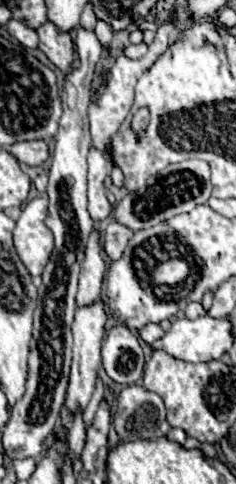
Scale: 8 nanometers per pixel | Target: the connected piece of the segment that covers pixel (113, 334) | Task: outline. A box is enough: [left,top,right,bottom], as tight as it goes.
[102,324,144,384]

